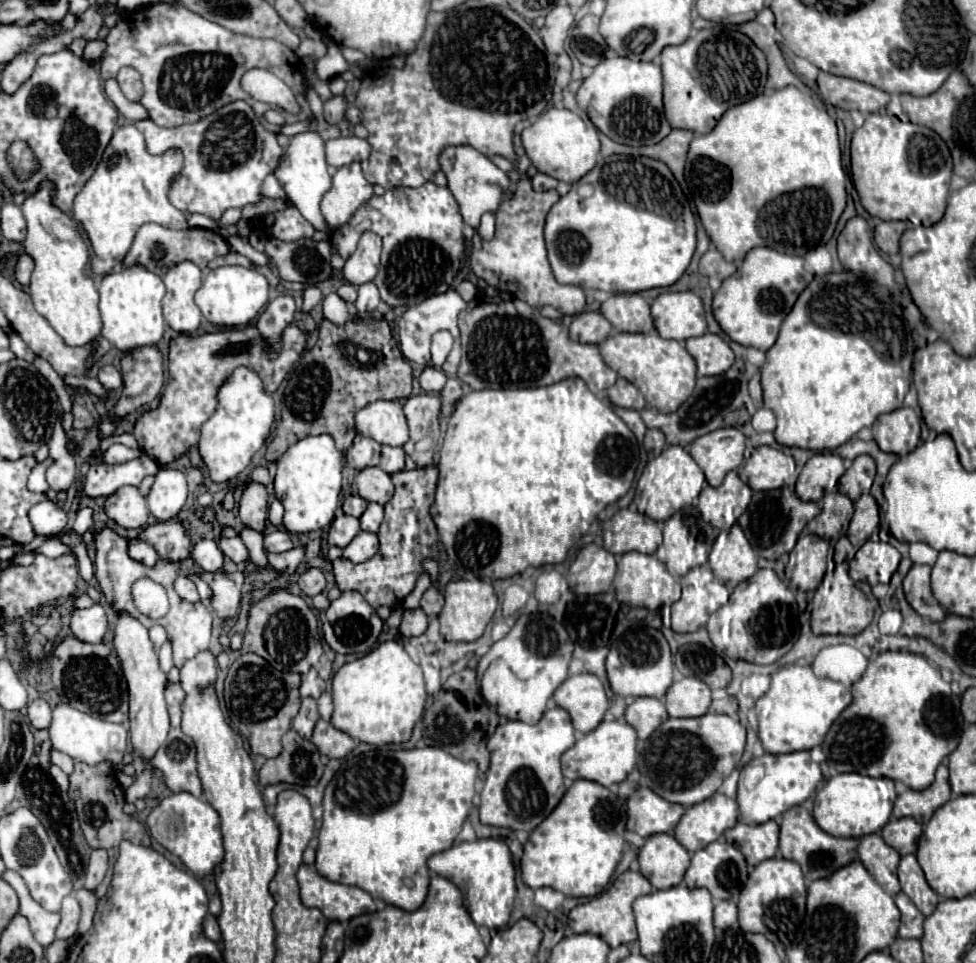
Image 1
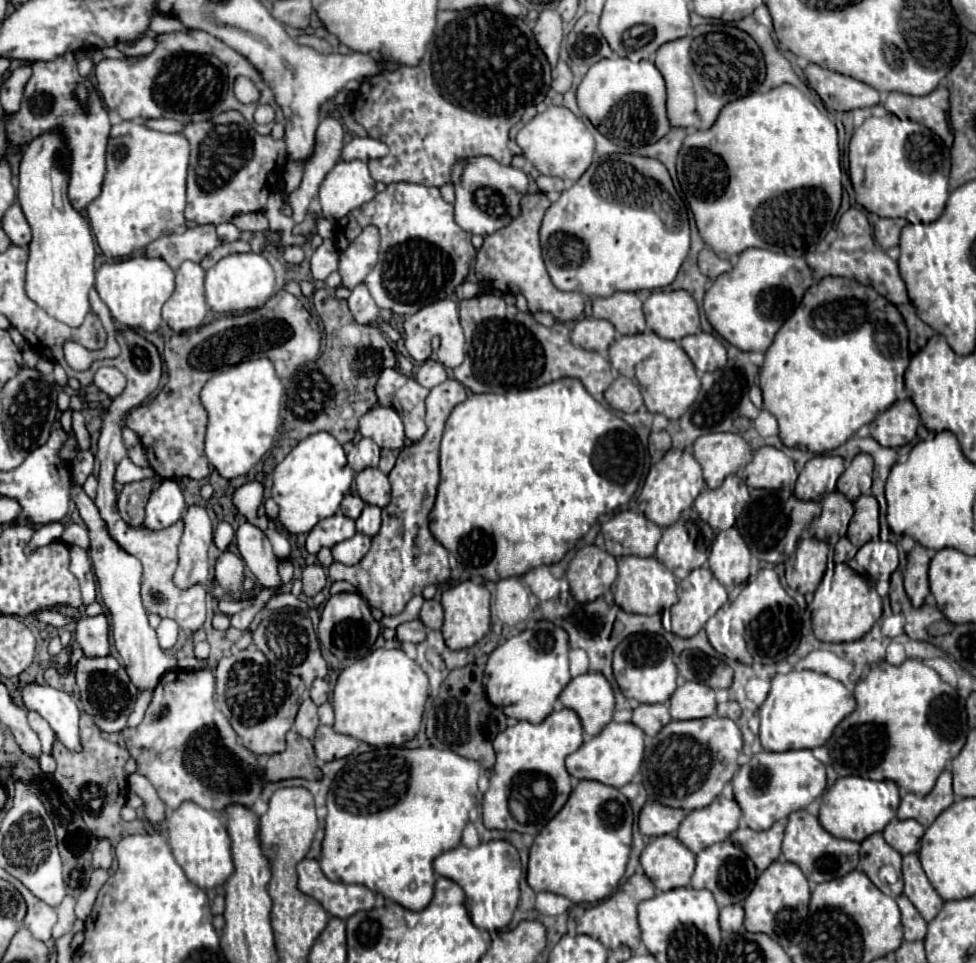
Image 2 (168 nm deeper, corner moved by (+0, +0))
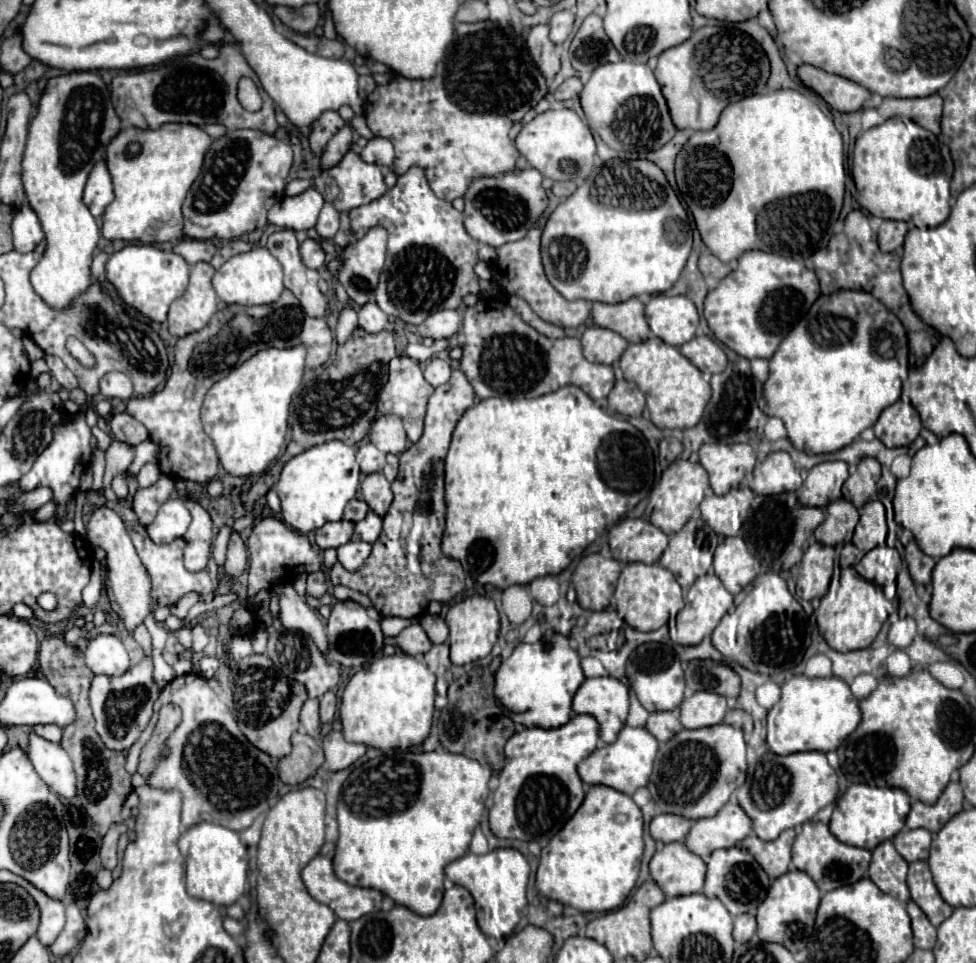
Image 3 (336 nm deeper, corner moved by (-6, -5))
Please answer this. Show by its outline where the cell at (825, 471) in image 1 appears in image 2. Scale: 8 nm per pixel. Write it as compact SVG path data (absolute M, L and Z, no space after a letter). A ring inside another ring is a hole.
M836 455L812 457L798 475L794 495L802 501L822 501L836 489L838 477L844 473L844 461Z

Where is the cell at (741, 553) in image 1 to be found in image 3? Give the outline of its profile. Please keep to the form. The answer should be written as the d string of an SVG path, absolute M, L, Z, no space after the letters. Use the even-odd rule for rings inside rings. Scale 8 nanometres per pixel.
M742 538L720 540L714 556L714 572L732 594L742 592L756 578L756 560Z

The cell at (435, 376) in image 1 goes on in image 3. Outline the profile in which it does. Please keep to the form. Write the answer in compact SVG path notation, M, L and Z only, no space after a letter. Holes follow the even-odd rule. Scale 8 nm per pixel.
M432 358L428 362L428 366L424 368L424 378L436 388L440 384L446 384L448 378L450 378L450 362L448 360L442 360L442 358Z

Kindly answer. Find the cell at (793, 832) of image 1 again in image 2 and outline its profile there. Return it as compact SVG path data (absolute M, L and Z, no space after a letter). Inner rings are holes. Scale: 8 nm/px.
M804 809L794 811L788 817L782 853L790 863L796 863L802 869L802 873L806 875L806 879L810 883L822 883L822 881L838 879L838 877L854 871L858 865L858 851L860 851L860 843L848 841L848 839L838 839L838 837L830 835L818 823L818 819Z

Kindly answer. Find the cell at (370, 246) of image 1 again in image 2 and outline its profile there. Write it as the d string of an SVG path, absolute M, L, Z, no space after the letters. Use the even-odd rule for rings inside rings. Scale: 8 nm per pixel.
M366 227L340 255L340 275L342 285L352 289L358 283L366 279L366 275L374 269L374 263L378 259L378 245L380 235L376 227Z

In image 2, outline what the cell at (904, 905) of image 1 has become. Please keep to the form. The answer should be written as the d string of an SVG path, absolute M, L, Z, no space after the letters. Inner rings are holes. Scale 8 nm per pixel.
M900 895L896 899L900 911L902 911L902 927L904 927L904 939L906 941L918 941L926 937L926 921L916 911L916 907L910 903L906 895Z

